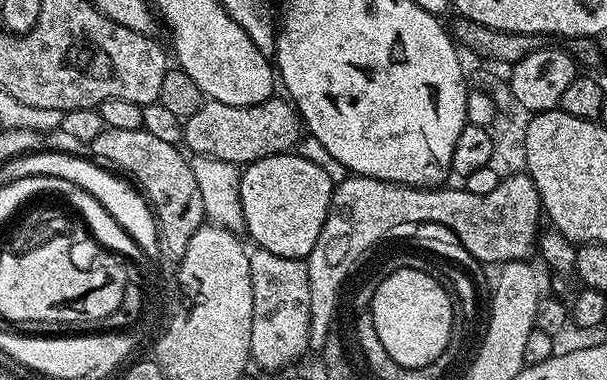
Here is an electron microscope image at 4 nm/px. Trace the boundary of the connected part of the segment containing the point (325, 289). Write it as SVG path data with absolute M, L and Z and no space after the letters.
M521 172L514 174L512 177L503 178L498 187L494 187L494 191L489 191L487 195L474 195L470 191L466 191L463 187L456 187L456 189L448 189L449 187L421 187L419 185L399 185L398 183L390 183L389 181L379 181L378 179L370 179L369 177L357 177L355 175L349 175L344 181L335 182L332 198L330 199L330 207L328 208L328 214L326 215L326 223L322 223L322 231L318 235L318 243L314 243L314 247L310 251L310 255L306 258L308 262L308 270L310 271L310 345L313 350L320 351L324 345L325 339L327 339L327 333L333 328L334 323L332 320L336 317L336 308L340 305L342 300L342 293L336 290L337 286L344 287L344 284L340 281L341 278L346 281L349 280L350 271L348 268L353 268L356 265L358 255L363 252L369 252L377 248L376 245L383 237L391 235L395 229L400 229L403 225L409 225L409 227L415 227L422 223L442 223L442 227L450 227L450 231L454 231L454 235L458 235L458 239L462 243L462 247L466 247L466 251L470 251L470 255L474 255L474 259L478 259L485 266L499 267L504 264L505 261L528 261L529 258L537 252L538 238L541 236L542 228L540 229L540 221L542 222L542 210L540 208L540 196L538 195L538 187L534 187L531 177L527 172Z

